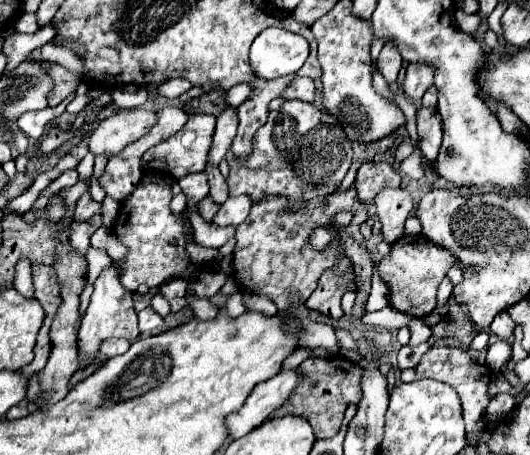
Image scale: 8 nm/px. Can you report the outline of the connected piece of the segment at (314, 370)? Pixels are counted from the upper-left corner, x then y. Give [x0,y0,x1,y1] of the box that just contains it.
[274,356,362,438]

